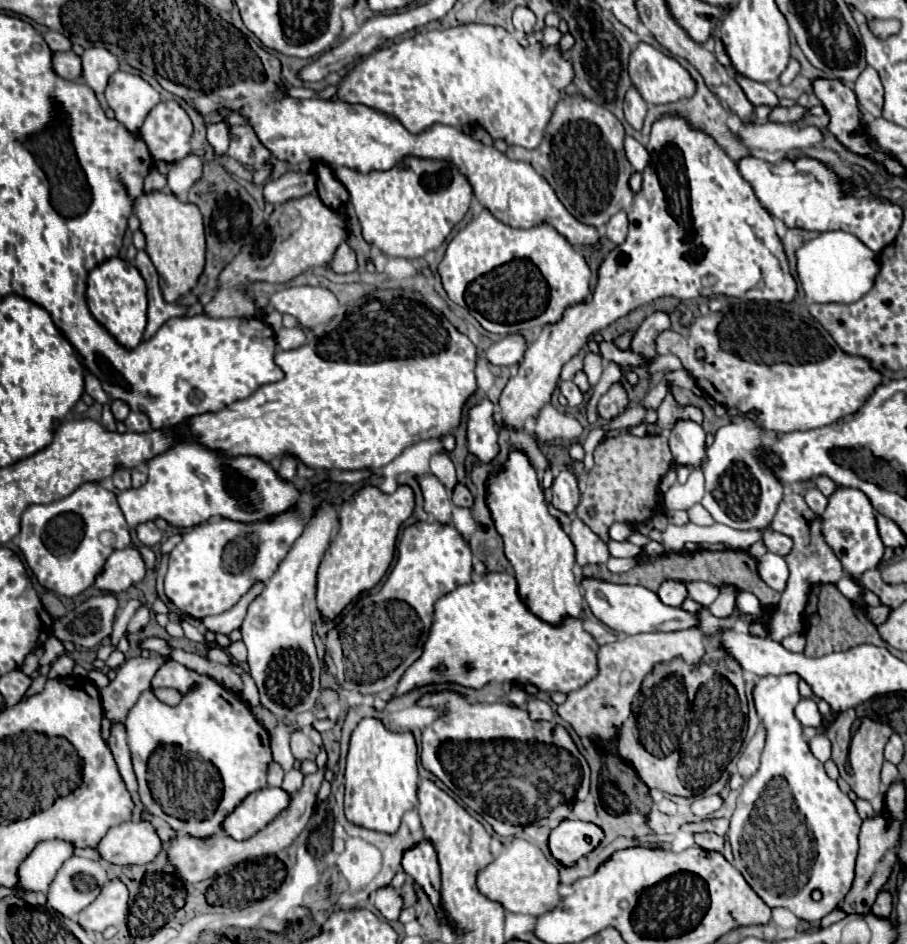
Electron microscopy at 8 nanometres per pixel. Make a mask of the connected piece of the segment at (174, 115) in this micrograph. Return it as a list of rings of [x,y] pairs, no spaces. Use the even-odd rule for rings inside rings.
[[[176,100],[158,102],[150,110],[150,114],[146,116],[146,120],[140,128],[140,138],[148,144],[152,158],[166,160],[166,162],[178,162],[190,154],[190,136],[192,136],[192,122]]]

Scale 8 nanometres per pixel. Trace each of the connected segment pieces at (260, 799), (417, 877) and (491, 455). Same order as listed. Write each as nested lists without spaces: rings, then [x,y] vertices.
[[[262,788],[252,792],[224,818],[222,828],[234,840],[246,840],[268,826],[288,806],[288,800],[290,796],[282,788]]]
[[[420,842],[418,846],[410,848],[402,858],[402,866],[404,866],[404,872],[412,876],[414,882],[426,892],[440,924],[450,924],[440,904],[440,868],[438,868],[436,850],[432,848],[432,844]]]
[[[488,398],[468,412],[468,450],[482,462],[492,462],[500,452],[492,412],[494,404]]]

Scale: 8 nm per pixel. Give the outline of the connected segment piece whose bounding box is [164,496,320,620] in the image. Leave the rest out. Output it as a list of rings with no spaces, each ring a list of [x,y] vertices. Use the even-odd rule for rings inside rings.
[[[320,496],[312,508],[304,502],[296,510],[276,516],[276,520],[260,524],[240,524],[224,518],[214,518],[188,530],[168,556],[168,572],[164,576],[164,590],[170,602],[192,618],[206,618],[230,610],[248,588],[258,580],[268,580],[288,548],[296,542],[304,528],[304,518],[314,512]]]

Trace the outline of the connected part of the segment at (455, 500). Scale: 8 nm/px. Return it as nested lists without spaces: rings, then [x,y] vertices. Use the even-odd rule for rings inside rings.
[[[458,482],[458,484],[454,486],[454,490],[452,490],[452,504],[470,510],[472,504],[474,504],[474,496],[472,496],[472,492],[470,492],[464,484]]]

